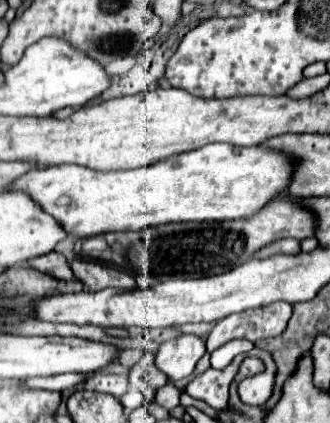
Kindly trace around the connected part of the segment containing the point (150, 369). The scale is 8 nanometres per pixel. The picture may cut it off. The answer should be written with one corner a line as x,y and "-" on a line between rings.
146,352
140,358
140,362
128,374
128,380
130,380
132,388
138,388
144,394
146,402
152,402
156,388
160,388
160,386
164,386
168,382
168,378
156,366
154,358
156,356
152,352

